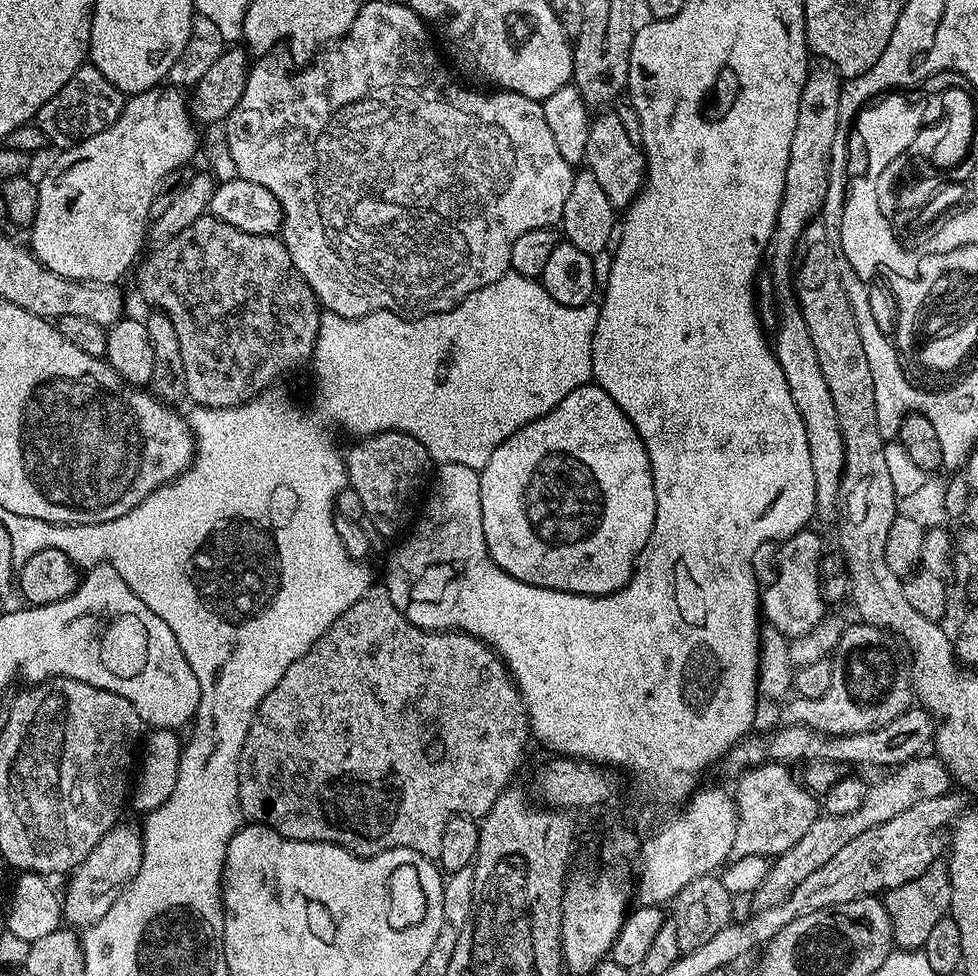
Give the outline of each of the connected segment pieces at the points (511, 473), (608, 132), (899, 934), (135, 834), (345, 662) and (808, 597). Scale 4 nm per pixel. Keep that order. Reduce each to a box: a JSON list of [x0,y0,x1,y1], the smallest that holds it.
[[479,382,656,596],[584,110,646,210],[882,858,952,949],[62,822,144,930],[238,586,530,861],[762,530,826,638]]

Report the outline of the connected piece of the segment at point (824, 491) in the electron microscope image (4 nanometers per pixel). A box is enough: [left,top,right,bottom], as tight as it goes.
[770,66,844,520]

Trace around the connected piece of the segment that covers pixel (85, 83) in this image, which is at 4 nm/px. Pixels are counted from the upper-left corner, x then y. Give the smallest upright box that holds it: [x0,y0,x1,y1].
[34,62,125,150]

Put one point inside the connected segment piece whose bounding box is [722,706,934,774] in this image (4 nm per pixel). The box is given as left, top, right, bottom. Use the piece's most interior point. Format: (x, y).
(904, 739)

